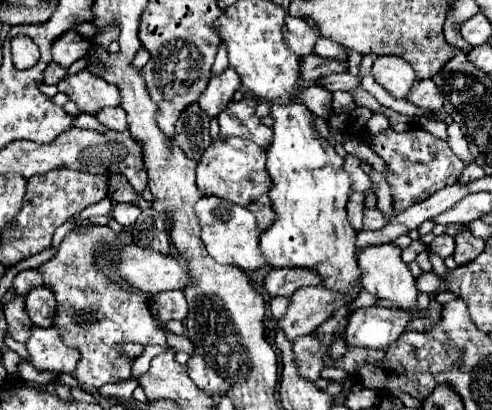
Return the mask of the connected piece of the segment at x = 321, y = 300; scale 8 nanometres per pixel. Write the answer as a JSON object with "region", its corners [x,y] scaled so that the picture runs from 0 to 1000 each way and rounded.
{"region":[[[648,693],[648,698],[608,702],[600,717],[587,722],[583,766],[563,780],[563,800],[583,820],[583,829],[600,829],[604,820],[624,820],[624,815],[632,815],[640,800],[648,800],[648,790],[652,790],[657,780],[665,780],[689,746],[701,746],[701,741],[713,737],[726,717],[730,717],[730,698],[726,698],[717,712],[709,712],[709,722],[701,722],[701,717],[681,717],[681,712],[665,707],[665,702],[657,702],[652,693]]]}

